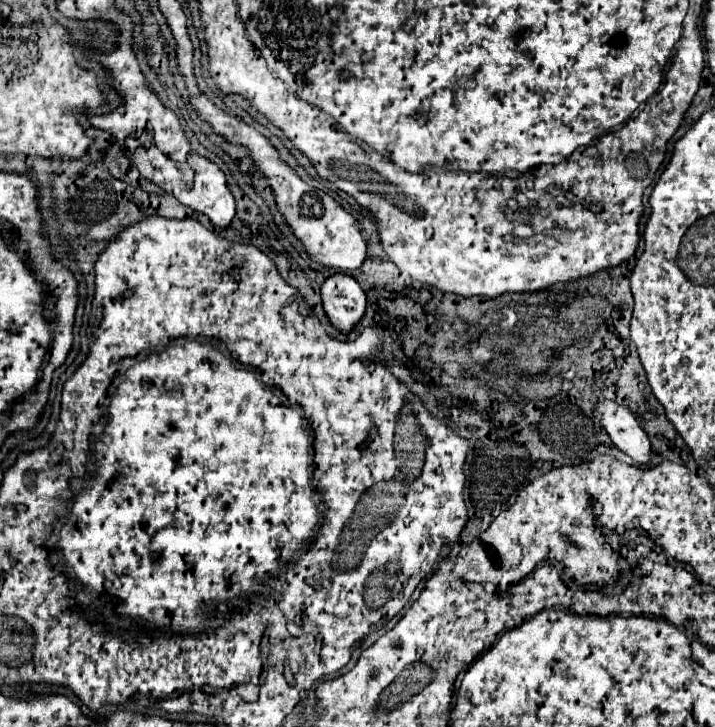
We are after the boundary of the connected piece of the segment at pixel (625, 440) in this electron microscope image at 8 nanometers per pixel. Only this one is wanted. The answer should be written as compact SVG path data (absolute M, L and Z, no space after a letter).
M603 399L597 401L595 411L601 411L601 427L609 433L615 447L625 451L629 457L633 457L639 463L649 461L651 453L649 437L645 435L639 421L627 407Z

